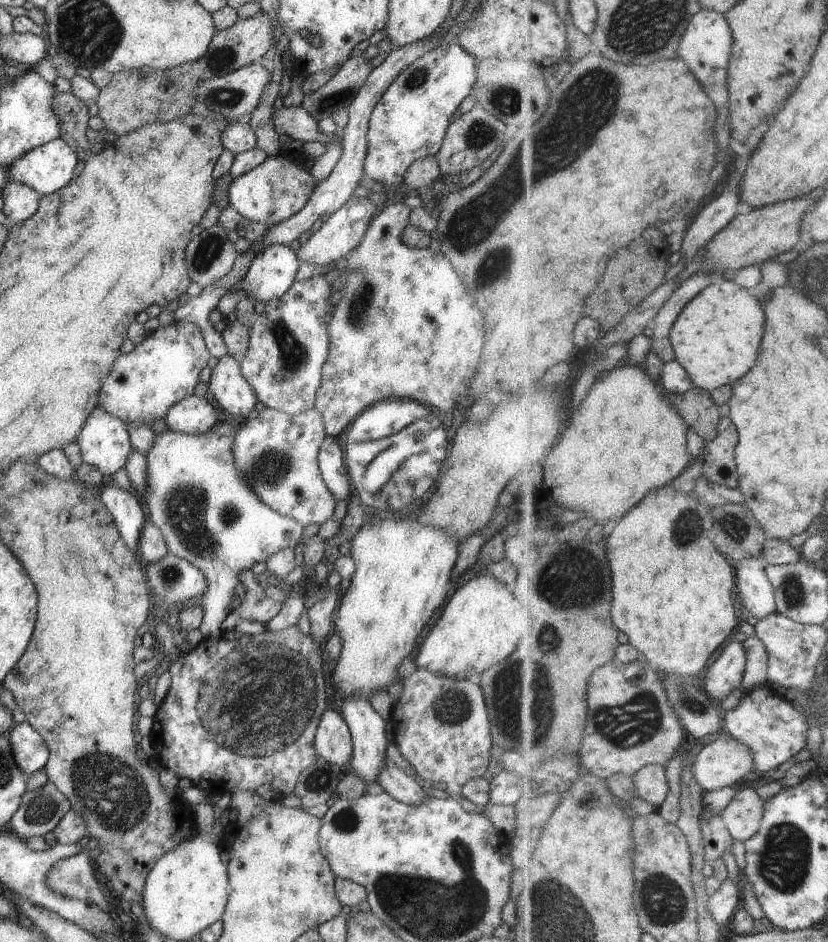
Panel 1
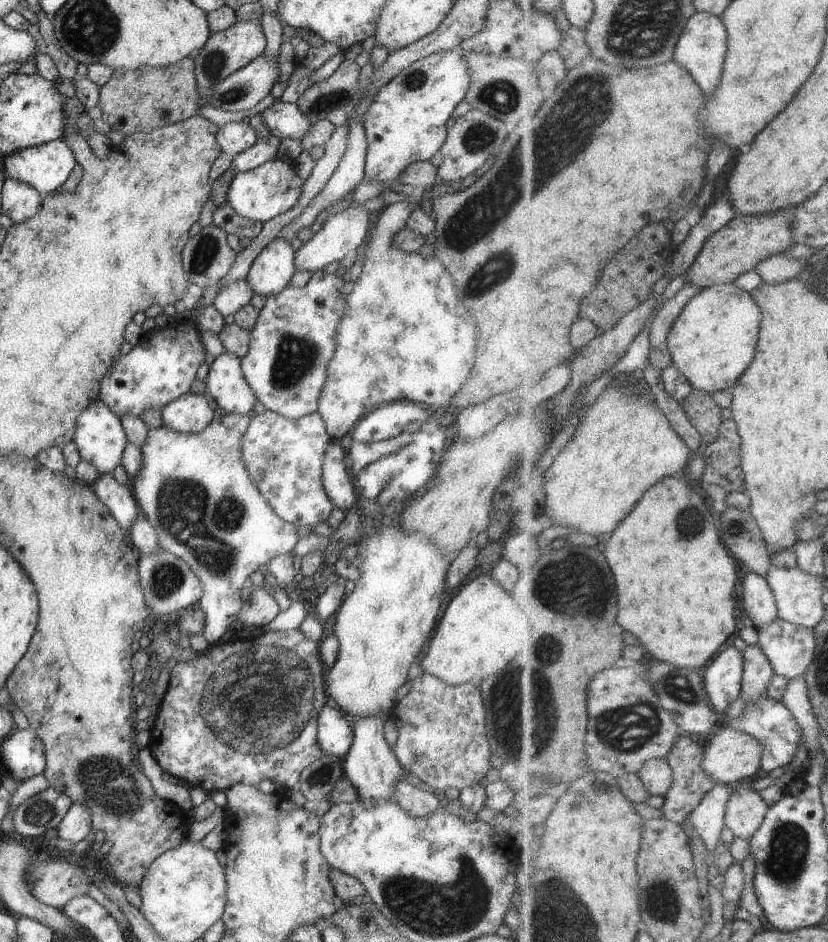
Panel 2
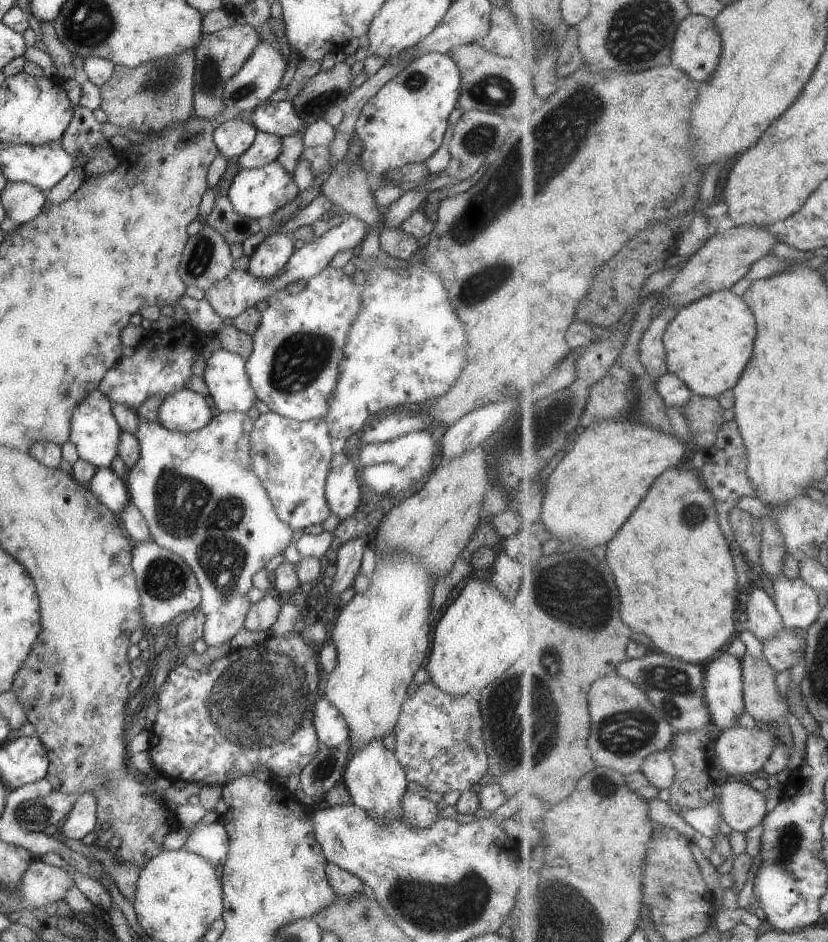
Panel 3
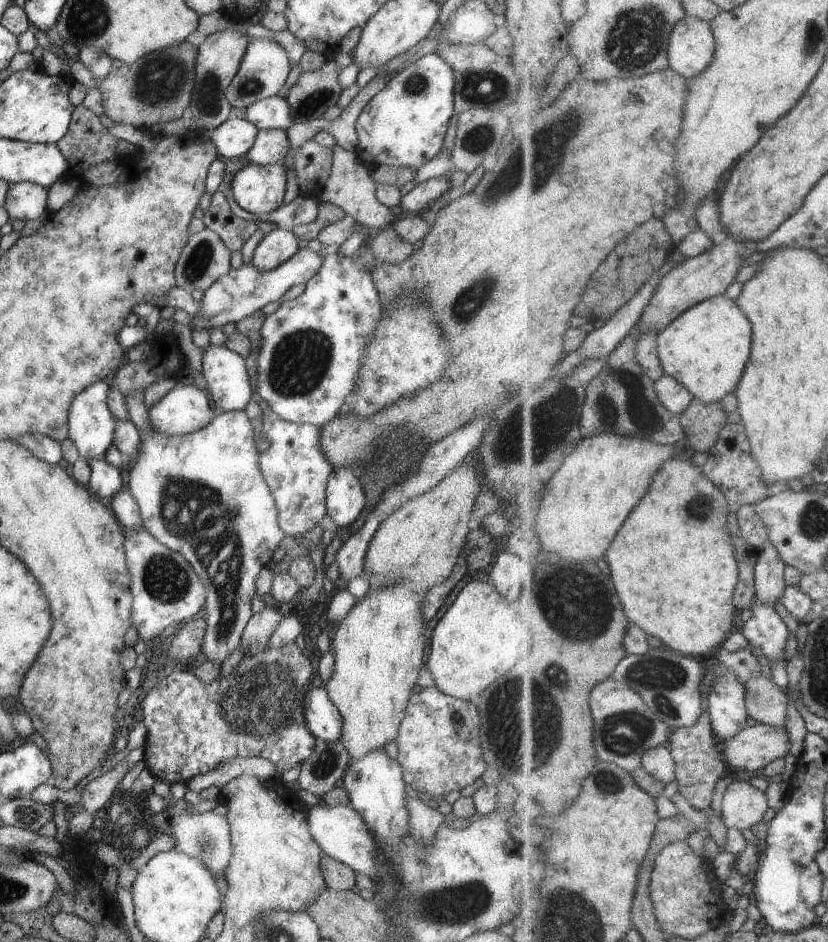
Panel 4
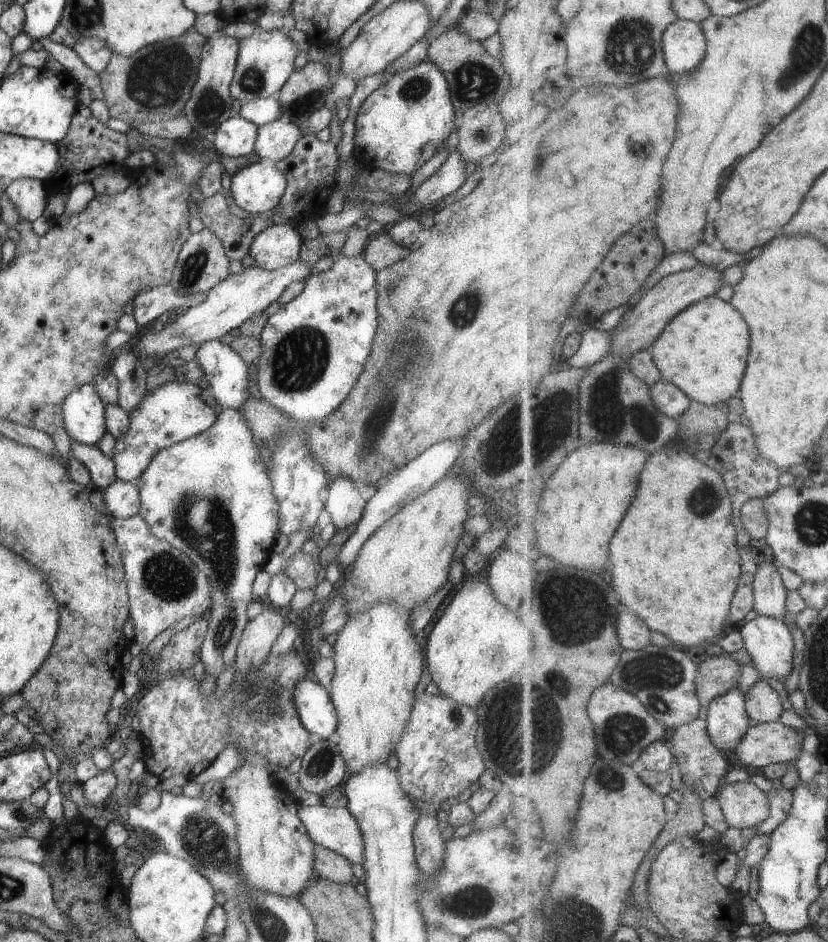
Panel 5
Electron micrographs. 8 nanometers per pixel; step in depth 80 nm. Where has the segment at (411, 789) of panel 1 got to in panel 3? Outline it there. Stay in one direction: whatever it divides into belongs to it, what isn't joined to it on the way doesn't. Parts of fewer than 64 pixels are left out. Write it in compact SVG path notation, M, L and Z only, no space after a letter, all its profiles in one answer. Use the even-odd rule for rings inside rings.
M405 790L401 798L401 808L399 818L415 826L415 828L425 828L438 816L436 805L429 799L418 794L413 794Z

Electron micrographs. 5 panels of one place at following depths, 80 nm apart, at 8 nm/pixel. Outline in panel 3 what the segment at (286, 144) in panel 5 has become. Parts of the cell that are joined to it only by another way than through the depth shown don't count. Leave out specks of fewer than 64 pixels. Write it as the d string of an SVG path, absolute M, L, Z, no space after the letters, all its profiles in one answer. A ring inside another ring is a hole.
M258 131L251 146L237 158L239 170L261 167L276 161L280 148L280 139L275 134Z

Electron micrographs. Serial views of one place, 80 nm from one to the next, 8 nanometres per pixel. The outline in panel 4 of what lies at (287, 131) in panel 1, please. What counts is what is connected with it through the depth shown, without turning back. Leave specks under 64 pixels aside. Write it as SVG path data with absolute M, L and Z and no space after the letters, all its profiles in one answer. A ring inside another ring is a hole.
M276 95L259 100L245 109L245 119L257 130L283 130L293 124L285 100Z

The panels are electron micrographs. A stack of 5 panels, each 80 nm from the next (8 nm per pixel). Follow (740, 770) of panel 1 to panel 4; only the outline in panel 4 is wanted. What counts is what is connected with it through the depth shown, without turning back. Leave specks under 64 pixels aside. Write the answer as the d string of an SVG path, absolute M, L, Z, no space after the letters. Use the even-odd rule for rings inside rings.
M756 723L743 728L737 736L720 743L722 756L730 772L739 770L764 770L777 758L791 753L791 742L787 730Z

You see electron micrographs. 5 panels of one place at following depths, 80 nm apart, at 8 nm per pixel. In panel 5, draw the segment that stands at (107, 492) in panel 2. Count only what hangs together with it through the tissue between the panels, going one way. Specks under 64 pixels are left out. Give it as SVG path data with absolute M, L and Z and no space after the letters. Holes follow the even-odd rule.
M70 438L71 456L84 464L89 471L91 488L102 490L116 478L113 461L103 454L98 447L79 444Z

